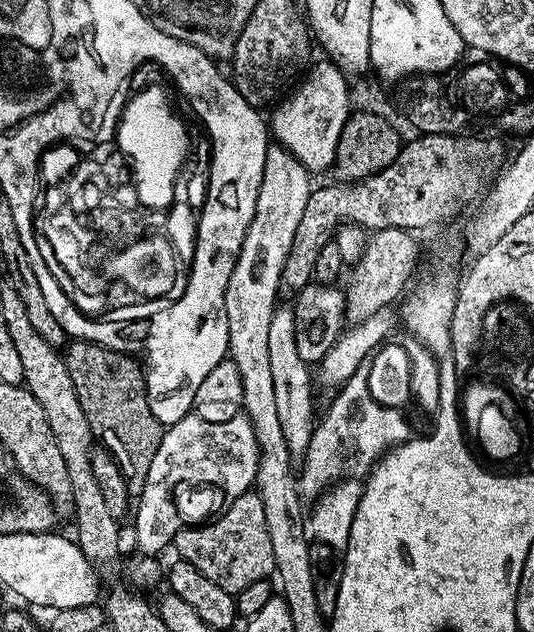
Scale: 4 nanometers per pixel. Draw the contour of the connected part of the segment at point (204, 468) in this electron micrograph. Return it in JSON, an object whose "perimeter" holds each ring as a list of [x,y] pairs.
{"perimeter":[[[189,414],[178,422],[167,425],[162,442],[158,446],[158,454],[154,454],[154,462],[150,462],[143,492],[138,497],[134,510],[134,514],[136,512],[134,536],[137,546],[144,552],[142,554],[159,555],[160,551],[173,543],[181,529],[191,525],[190,516],[186,516],[180,510],[180,504],[185,504],[184,499],[192,500],[190,496],[198,493],[199,490],[208,492],[210,502],[218,506],[227,506],[242,498],[242,494],[246,494],[256,483],[259,461],[260,447],[256,441],[254,426],[247,414],[239,414],[226,422],[206,422],[206,418]]]}

